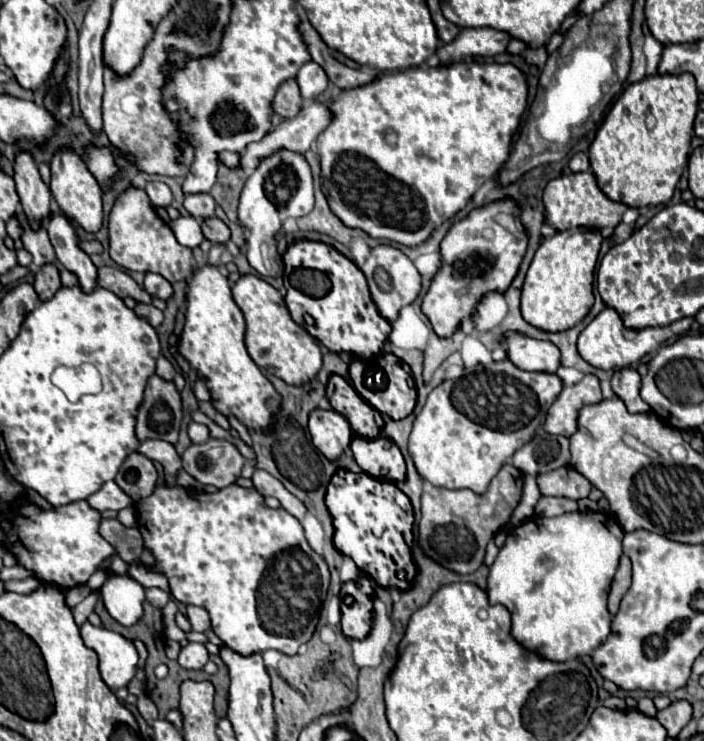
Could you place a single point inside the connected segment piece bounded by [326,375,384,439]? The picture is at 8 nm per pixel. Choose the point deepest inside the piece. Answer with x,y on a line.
367,422

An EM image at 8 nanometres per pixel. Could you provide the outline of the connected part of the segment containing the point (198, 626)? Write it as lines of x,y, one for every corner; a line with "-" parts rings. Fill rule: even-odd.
188,605
188,613
186,615
188,615
194,631
206,631
206,629
210,629
210,617
208,617
208,611
204,607

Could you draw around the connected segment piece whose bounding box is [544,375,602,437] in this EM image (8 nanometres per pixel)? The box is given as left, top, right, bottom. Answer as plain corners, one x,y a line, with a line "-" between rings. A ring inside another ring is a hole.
584,375
580,383
562,389
558,399
548,409
544,429
552,435
570,437
576,431
576,419
580,407
600,401
602,401
602,393
598,379
594,375

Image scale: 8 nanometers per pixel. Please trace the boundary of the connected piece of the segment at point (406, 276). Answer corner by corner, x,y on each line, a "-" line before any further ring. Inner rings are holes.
382,243
382,245
370,249
370,257
364,261
360,271
366,275
372,301
376,303
380,315
386,317
388,321
394,321
398,311
404,305
412,303
420,293
420,273
416,271
414,263
398,247

